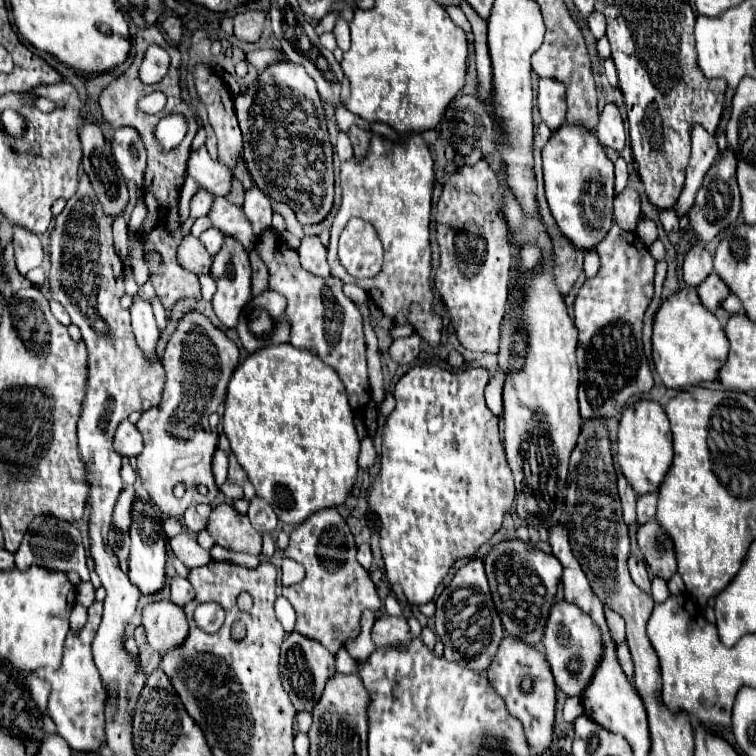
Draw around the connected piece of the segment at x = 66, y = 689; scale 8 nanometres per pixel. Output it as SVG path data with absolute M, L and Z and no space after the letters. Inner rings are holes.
M95 602L89 608L89 620L85 628L79 634L67 634L65 644L63 644L63 658L61 666L57 670L39 670L35 672L43 680L51 684L51 694L49 694L49 706L47 712L57 724L57 734L67 740L67 744L81 754L93 752L99 754L101 746L105 744L105 700L107 700L107 690L101 682L99 670L93 662L91 654L91 642L97 634L97 628L101 624L101 612L103 606L101 602Z

